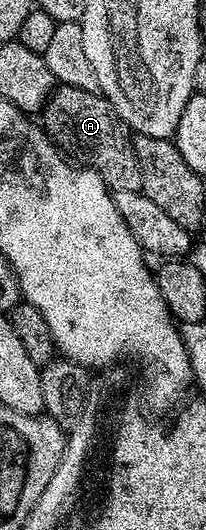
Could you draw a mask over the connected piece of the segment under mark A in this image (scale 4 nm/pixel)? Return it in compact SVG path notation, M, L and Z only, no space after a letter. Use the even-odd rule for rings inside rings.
M58 85L45 103L44 118L43 129L58 150L69 152L69 149L73 149L85 161L82 163L86 167L97 171L97 175L109 185L110 191L140 191L141 173L131 131L104 96L92 94L83 88Z

